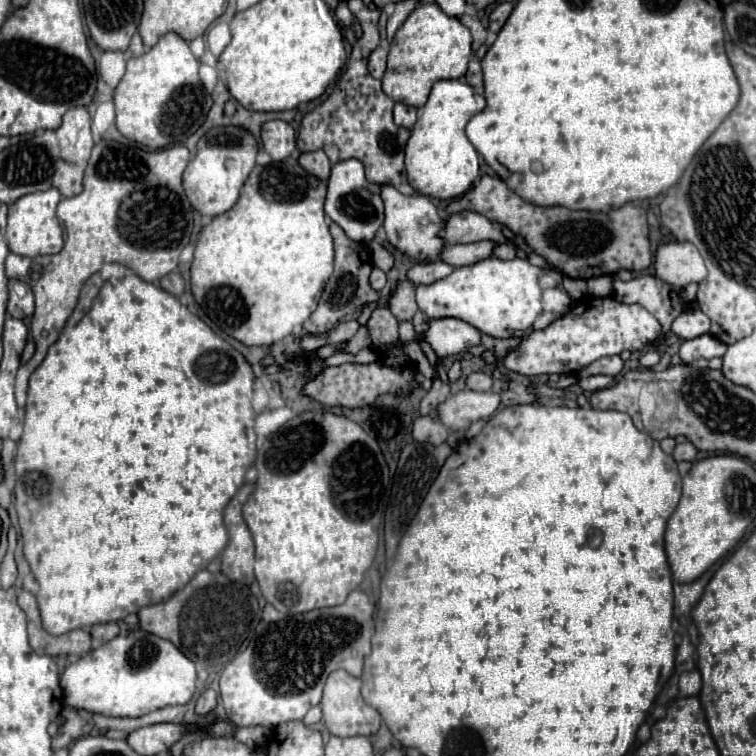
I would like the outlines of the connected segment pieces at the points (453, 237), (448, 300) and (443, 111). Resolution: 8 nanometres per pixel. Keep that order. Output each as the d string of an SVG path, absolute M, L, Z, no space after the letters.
M471 210L447 218L441 236L445 238L447 244L469 244L479 240L505 242L505 236L501 234L497 224L493 224L485 216L479 216L479 212L471 212Z
M495 256L471 266L455 268L451 276L429 286L417 286L417 304L429 320L459 318L483 334L509 338L523 336L531 330L545 328L551 320L561 318L571 310L571 296L561 284L561 274L541 270L527 260L499 260Z
M437 80L429 94L421 116L411 130L405 150L405 168L409 184L439 200L453 200L463 196L479 176L479 154L465 136L465 124L485 108L485 98L477 94L465 80Z

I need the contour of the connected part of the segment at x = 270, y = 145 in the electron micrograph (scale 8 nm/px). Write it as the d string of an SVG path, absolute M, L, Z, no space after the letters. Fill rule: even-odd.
M283 120L265 122L263 128L261 128L261 140L263 140L265 152L273 160L285 160L297 148L295 130L291 128L291 124L287 124Z

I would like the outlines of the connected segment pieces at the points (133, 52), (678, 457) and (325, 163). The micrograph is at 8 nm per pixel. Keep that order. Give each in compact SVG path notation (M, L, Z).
M135 34L131 40L131 46L125 50L125 58L133 58L133 56L141 56L141 54L145 54L145 44L143 44L141 36Z
M683 442L683 444L677 444L675 450L673 450L673 460L675 462L693 462L697 458L697 450L693 444L689 442Z
M303 152L299 156L299 164L319 180L327 180L331 176L331 162L325 152Z

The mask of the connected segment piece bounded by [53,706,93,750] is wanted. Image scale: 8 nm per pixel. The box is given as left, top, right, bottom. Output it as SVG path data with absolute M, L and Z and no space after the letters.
M63 706L61 716L65 718L65 724L59 728L57 736L53 736L53 750L67 748L73 740L77 740L81 736L87 736L93 730L93 722L83 720L75 708Z

